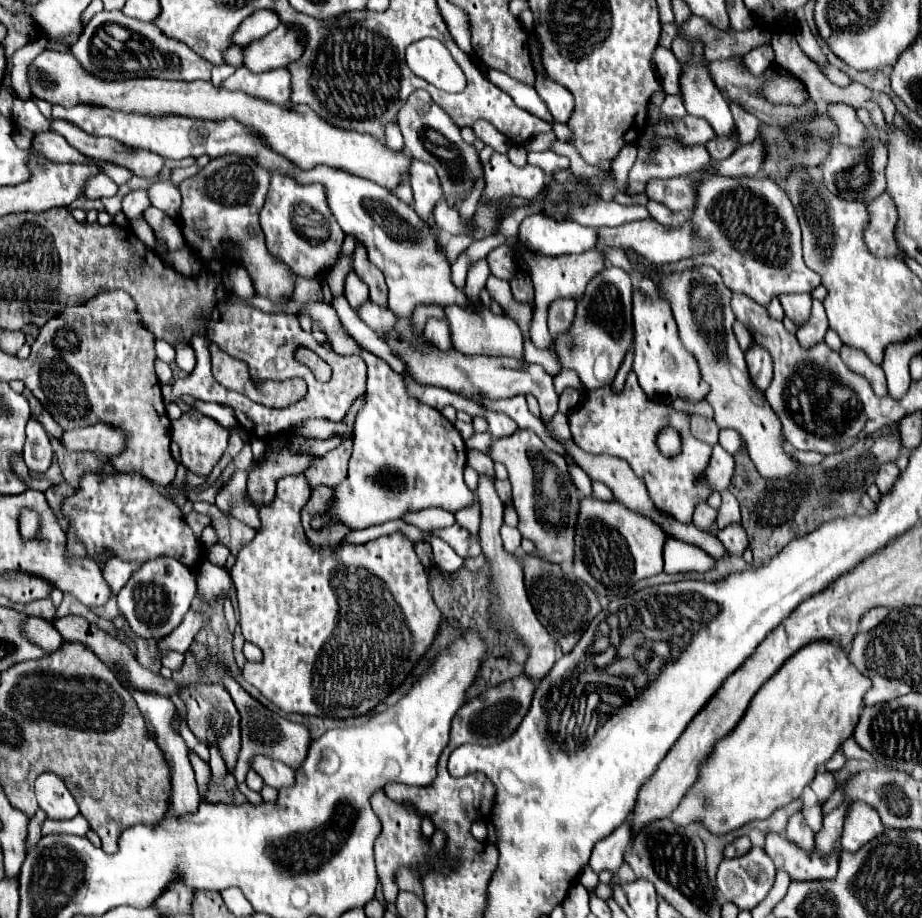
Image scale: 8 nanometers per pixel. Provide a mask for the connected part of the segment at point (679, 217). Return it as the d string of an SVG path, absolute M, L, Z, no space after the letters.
M649 200L647 202L647 210L649 210L651 218L655 218L657 222L667 224L667 226L677 226L677 222L683 222L685 220L685 214L681 214L681 212L675 214L669 208L665 208L661 202L655 202L655 200Z

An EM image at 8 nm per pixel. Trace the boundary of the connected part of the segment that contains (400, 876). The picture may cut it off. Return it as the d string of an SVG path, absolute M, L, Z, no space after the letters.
M399 868L395 874L395 884L399 886L399 890L411 890L415 894L421 896L421 882L417 876L413 876L407 868Z

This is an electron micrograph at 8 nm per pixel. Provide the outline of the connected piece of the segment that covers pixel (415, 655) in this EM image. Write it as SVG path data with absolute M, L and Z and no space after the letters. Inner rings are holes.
M303 474L281 478L273 506L259 510L261 530L237 554L237 562L231 568L243 636L263 652L261 662L247 662L241 672L251 686L287 714L299 712L335 720L355 718L371 712L403 684L413 664L435 640L441 618L429 590L425 568L415 554L413 540L401 532L393 532L365 544L321 550L305 538L299 522L299 512L309 496L311 488ZM341 616L343 630L335 630Z

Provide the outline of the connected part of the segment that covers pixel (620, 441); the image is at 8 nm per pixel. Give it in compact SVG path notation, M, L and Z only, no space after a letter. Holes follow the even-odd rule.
M631 372L621 394L615 394L611 386L601 390L589 390L583 404L569 414L571 434L579 448L589 454L607 454L625 458L631 470L641 478L649 490L649 496L661 510L667 510L679 522L691 522L693 506L699 498L707 498L709 490L697 490L697 474L709 462L711 446L699 442L689 432L689 416L685 412L675 412L669 404L651 402L637 384ZM663 426L671 426L681 436L681 450L677 456L663 456L657 446L657 434Z

